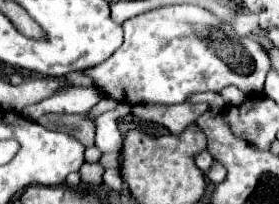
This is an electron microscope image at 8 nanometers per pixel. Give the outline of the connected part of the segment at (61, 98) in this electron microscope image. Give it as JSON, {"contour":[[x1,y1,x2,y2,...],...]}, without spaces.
{"contour":[[68,86,66,90,56,92,53,96,39,103,27,106,21,112,28,120,37,121,48,113,64,113,77,115,87,113,95,103,99,103,103,95,93,86]]}

